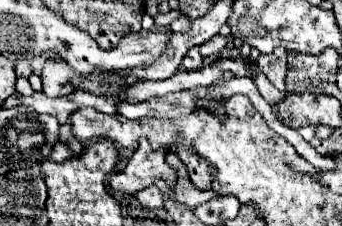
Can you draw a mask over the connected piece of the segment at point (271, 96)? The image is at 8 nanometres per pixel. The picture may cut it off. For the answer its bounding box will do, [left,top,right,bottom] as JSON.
[255,73,285,105]

